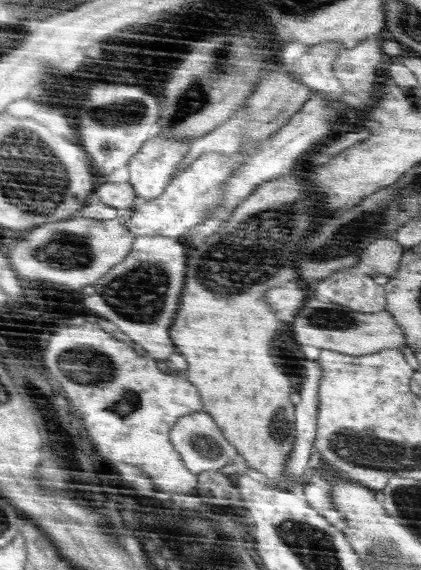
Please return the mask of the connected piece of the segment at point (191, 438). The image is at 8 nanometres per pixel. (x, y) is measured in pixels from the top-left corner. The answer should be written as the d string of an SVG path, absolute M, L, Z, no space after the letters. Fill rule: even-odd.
M203 409L190 415L182 416L174 424L171 438L174 450L180 455L186 469L191 473L199 474L211 470L220 471L223 467L232 464L230 460L237 455L237 450L227 440L214 418Z

